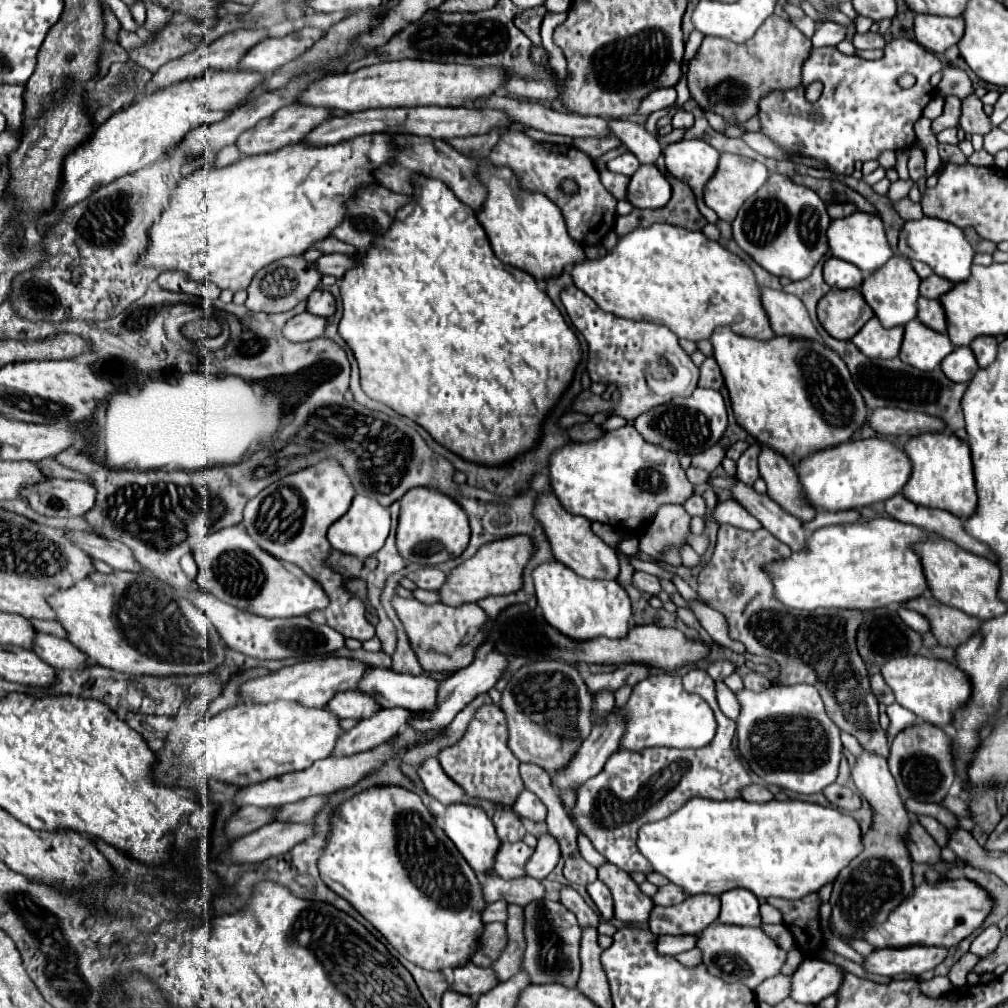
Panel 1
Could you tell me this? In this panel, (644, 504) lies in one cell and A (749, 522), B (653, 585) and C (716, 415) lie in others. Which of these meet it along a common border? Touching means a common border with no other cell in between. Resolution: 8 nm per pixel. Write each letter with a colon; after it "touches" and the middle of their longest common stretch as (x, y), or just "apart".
A: apart
B: apart
C: touches (653, 442)

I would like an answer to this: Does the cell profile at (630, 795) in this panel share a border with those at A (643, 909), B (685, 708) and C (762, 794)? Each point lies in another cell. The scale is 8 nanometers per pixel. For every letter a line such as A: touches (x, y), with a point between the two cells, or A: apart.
A: touches (618, 867)
B: touches (683, 749)
C: touches (744, 787)

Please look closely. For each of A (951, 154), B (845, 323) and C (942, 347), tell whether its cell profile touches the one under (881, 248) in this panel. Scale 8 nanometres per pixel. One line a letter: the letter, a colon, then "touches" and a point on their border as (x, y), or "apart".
A: apart
B: apart
C: apart

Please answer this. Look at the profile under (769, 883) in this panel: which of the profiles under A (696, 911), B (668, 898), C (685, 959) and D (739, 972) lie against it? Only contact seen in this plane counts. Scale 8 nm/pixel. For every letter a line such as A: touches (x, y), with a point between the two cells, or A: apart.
A: touches (703, 893)
B: touches (679, 887)
C: apart
D: apart

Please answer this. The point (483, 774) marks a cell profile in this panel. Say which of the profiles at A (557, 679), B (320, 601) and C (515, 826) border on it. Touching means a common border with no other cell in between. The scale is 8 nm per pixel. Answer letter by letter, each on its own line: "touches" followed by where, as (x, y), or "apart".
A: touches (507, 734)
B: apart
C: touches (504, 804)

